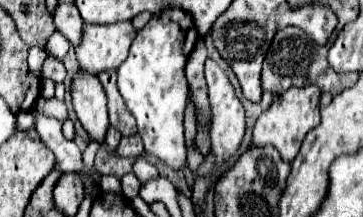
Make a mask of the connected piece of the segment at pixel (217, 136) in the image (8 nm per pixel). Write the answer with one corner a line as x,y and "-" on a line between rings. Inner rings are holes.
205,61
205,79
207,79
207,89
209,89
209,103
211,103
211,113
213,113
213,123
211,123
211,153
217,157
217,165
223,165
241,145
243,133
245,133
245,111
243,105
239,103
233,85
229,83
225,71
213,61

